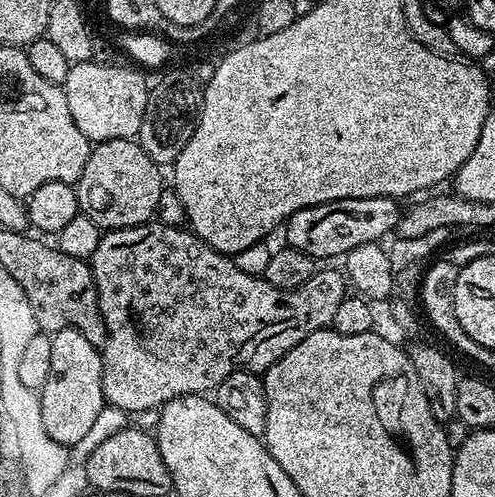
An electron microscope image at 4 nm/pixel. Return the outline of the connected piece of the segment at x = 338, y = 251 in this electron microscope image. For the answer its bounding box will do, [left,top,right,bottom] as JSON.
[284,198,399,260]

